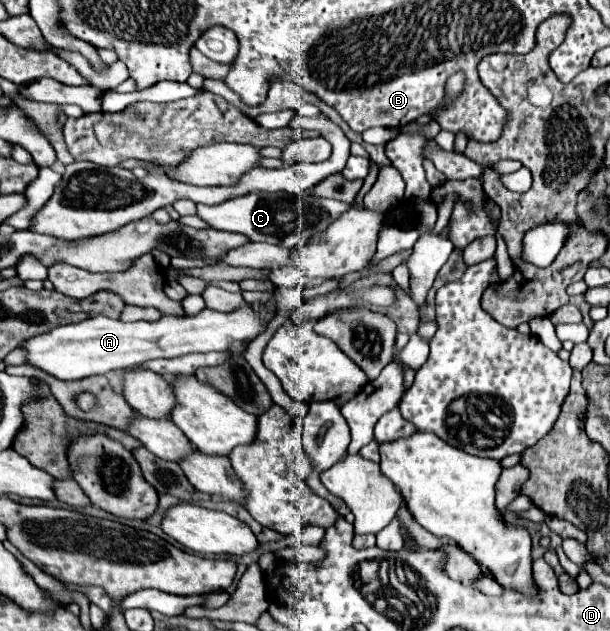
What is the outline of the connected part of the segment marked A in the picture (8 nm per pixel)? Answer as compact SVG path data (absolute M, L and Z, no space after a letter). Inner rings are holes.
M246 305L234 313L220 313L214 309L204 309L192 317L162 317L160 321L136 321L124 323L114 321L104 315L92 319L56 327L44 335L34 335L26 339L20 347L26 349L26 363L42 369L44 373L60 379L74 381L92 375L104 375L116 369L130 369L142 365L150 359L160 357L180 357L188 353L208 353L226 351L230 341L246 341L260 335L266 327L258 313Z

